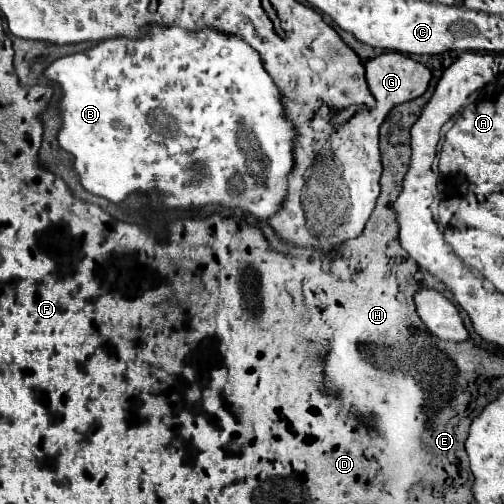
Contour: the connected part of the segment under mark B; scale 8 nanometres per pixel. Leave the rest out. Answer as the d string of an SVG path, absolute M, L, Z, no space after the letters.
M153 24L143 30L141 40L127 40L127 38L103 40L91 50L85 50L85 52L79 52L73 56L63 56L53 61L46 68L44 74L49 80L57 82L63 90L63 96L61 96L63 128L61 128L57 140L59 140L59 146L71 154L73 168L79 174L81 184L87 192L103 196L115 204L123 202L133 192L149 192L155 210L164 210L164 212L169 209L200 210L205 204L215 204L215 206L229 210L241 208L247 216L265 220L265 222L281 206L283 196L285 196L285 186L287 186L287 174L293 170L291 148L293 148L295 130L291 128L291 122L287 122L283 116L281 94L279 94L277 86L273 84L271 76L265 72L259 54L251 46L247 46L241 38L237 38L237 36L227 38L225 34L221 34L217 30L189 32L183 28L167 28L167 26Z

